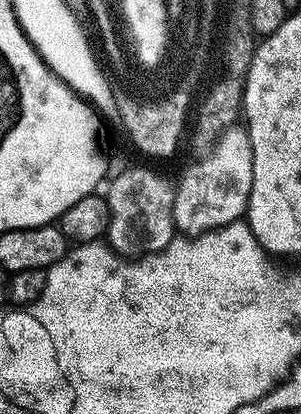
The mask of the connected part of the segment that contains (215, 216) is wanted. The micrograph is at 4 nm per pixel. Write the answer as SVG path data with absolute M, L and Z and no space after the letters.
M230 128L224 131L212 148L212 154L193 162L195 163L180 176L179 186L177 182L174 187L173 216L176 231L183 236L209 234L221 229L222 226L227 226L230 222L240 221L247 213L247 201L253 184L253 148L246 129Z

